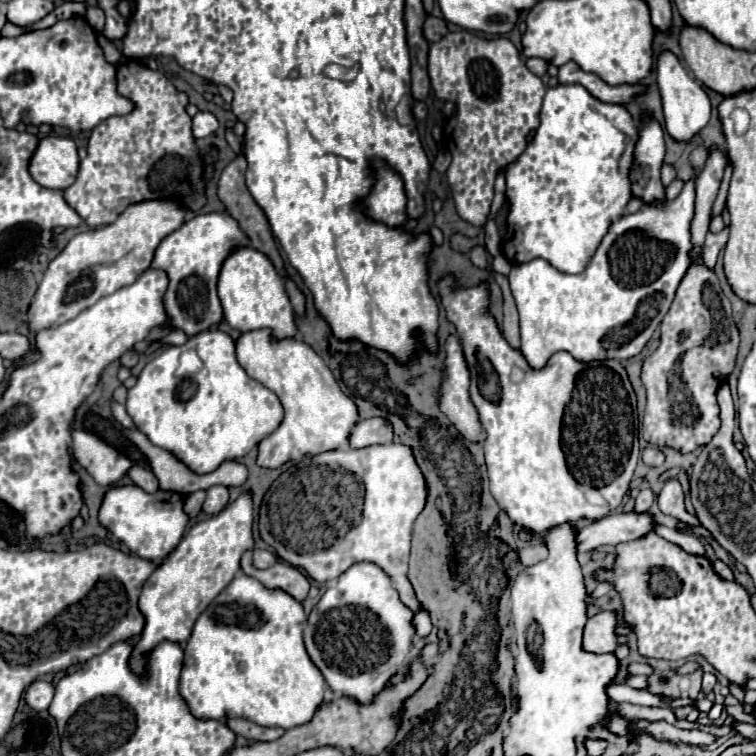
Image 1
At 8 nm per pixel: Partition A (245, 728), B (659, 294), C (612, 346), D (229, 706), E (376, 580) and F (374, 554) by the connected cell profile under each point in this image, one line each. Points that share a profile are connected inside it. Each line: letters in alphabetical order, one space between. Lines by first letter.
A
B C
D
E
F

